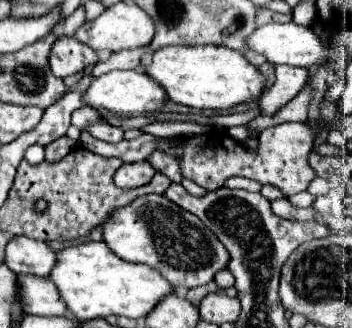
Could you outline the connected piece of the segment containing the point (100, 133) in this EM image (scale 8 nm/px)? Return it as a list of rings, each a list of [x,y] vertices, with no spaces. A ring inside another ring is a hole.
[[[94,124],[88,128],[88,132],[104,142],[120,142],[124,138],[124,130],[110,124]]]

